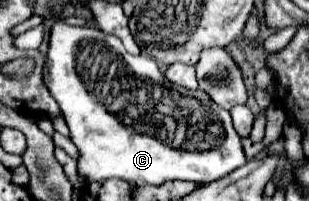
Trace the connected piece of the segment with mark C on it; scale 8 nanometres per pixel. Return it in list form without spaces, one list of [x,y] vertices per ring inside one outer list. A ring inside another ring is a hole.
[[[55,21],[53,29],[51,29],[51,43],[49,43],[49,53],[47,53],[47,63],[45,63],[45,83],[53,95],[53,99],[59,103],[61,111],[63,111],[63,117],[69,125],[69,131],[71,131],[71,141],[79,147],[81,151],[81,159],[77,161],[77,167],[79,167],[79,179],[81,183],[89,183],[89,181],[103,181],[103,179],[111,179],[111,177],[117,177],[117,179],[127,179],[135,185],[141,185],[141,183],[149,183],[149,185],[161,185],[165,181],[173,181],[173,179],[181,179],[181,181],[193,181],[193,183],[209,183],[213,179],[219,179],[221,175],[227,175],[235,169],[239,169],[247,157],[243,159],[243,145],[241,145],[241,137],[237,135],[233,123],[231,123],[231,115],[229,111],[217,107],[209,95],[205,95],[205,91],[197,91],[201,93],[201,105],[209,105],[213,107],[213,125],[203,129],[199,133],[199,127],[197,127],[197,135],[191,135],[187,139],[187,143],[209,143],[209,147],[171,147],[171,145],[165,145],[161,143],[159,139],[151,137],[151,135],[145,135],[145,133],[139,133],[137,129],[133,129],[131,125],[125,125],[115,113],[107,111],[107,107],[97,99],[97,95],[93,93],[93,89],[89,87],[91,83],[85,83],[83,79],[87,77],[87,81],[91,81],[91,73],[81,73],[79,75],[79,69],[77,69],[77,59],[81,59],[83,63],[83,57],[81,57],[81,51],[85,51],[85,61],[87,59],[93,59],[93,61],[87,61],[87,63],[93,63],[91,65],[91,71],[101,71],[101,45],[97,43],[101,39],[101,35],[98,29],[93,27],[71,27],[71,25],[65,25],[63,21]]]

